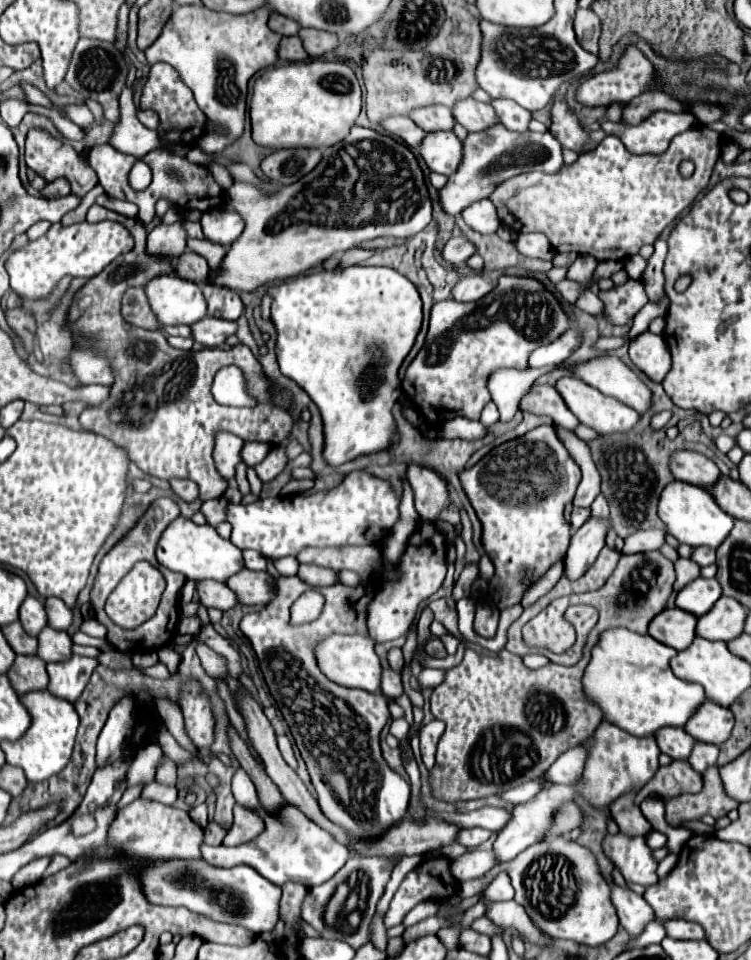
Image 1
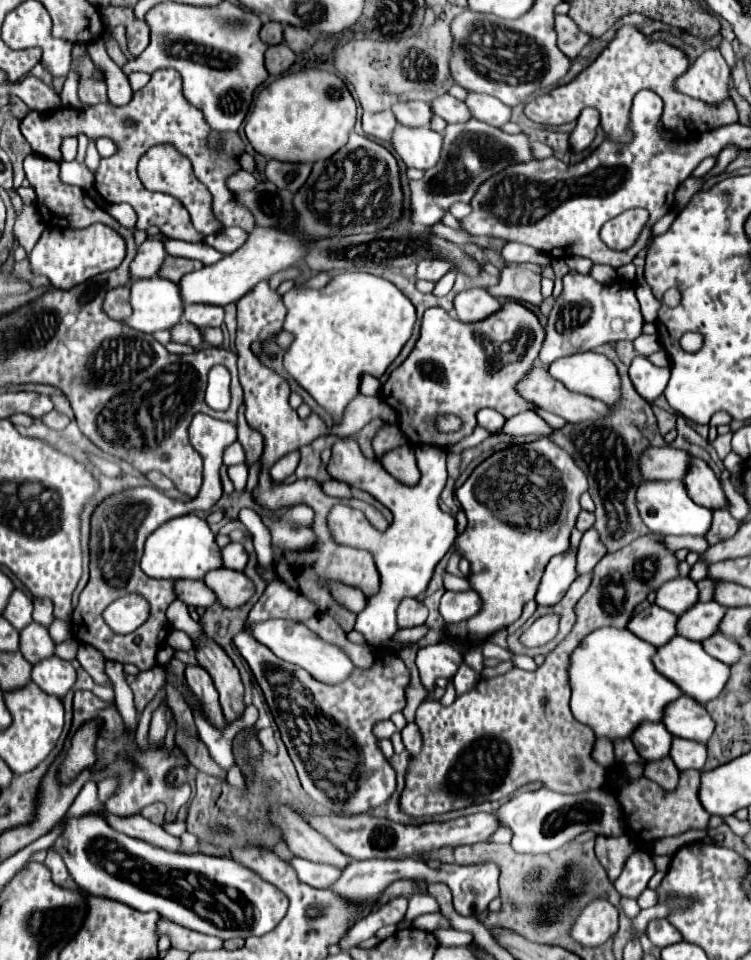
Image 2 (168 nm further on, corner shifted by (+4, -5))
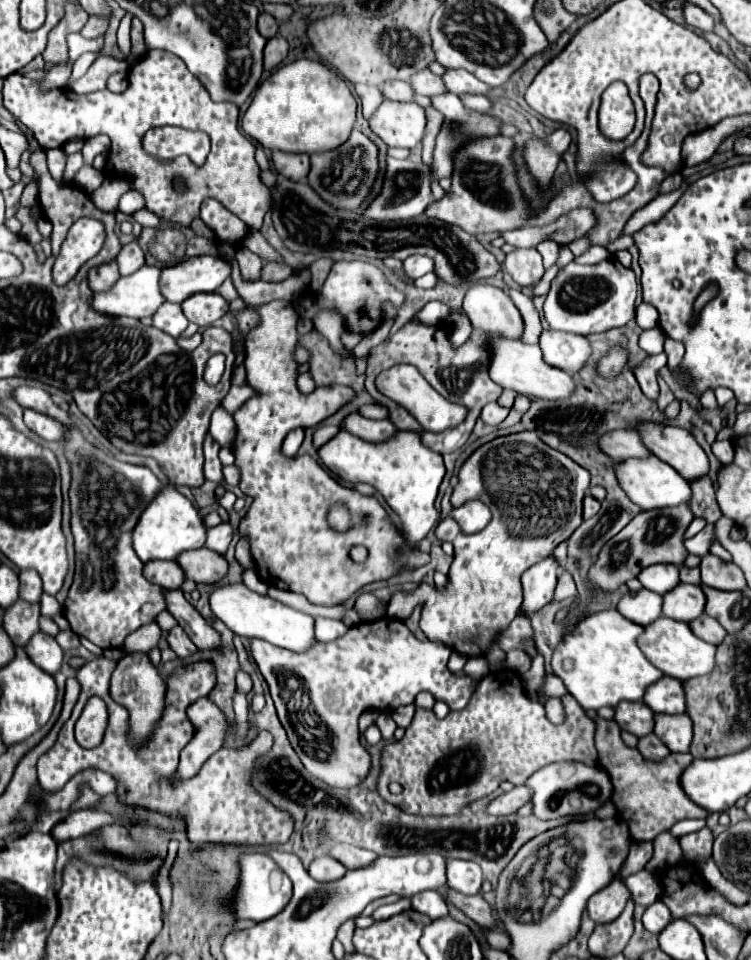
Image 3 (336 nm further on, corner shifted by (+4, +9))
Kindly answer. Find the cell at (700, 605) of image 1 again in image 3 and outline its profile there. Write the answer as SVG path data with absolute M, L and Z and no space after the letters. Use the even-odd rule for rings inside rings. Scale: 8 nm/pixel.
M652 564L638 574L638 580L642 582L644 588L658 594L666 594L680 584L680 574L678 566L674 564Z

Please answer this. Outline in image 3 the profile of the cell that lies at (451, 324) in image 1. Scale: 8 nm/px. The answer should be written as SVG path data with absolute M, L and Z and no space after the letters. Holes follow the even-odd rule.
M410 320L396 334L386 338L382 344L370 348L368 366L366 366L366 390L376 400L376 404L388 408L388 420L398 430L418 430L418 422L402 406L398 406L396 402L392 402L384 394L380 394L376 390L376 386L374 386L374 378L382 370L388 370L388 368L392 368L396 364L412 364L412 366L416 366L420 370L420 374L428 380L428 384L436 392L440 392L448 402L460 404L460 406L464 406L468 410L464 422L458 424L456 428L448 428L448 430L444 430L440 434L430 434L430 432L422 434L422 440L424 440L426 448L430 448L430 450L434 450L438 454L450 454L450 452L454 452L454 450L458 450L460 446L466 444L466 440L470 438L472 428L474 428L476 418L480 416L482 408L488 402L496 402L498 396L502 394L502 388L496 386L488 376L488 366L490 366L490 354L488 354L488 346L486 346L488 336L490 334L486 334L486 332L474 332L464 346L460 346L458 350L452 350L450 342L448 342L446 328L424 326L424 324L416 322L416 320Z

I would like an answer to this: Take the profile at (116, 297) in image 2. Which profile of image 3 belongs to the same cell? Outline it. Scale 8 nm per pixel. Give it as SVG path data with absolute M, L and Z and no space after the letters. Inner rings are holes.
M108 262L108 264L100 264L100 266L94 266L90 272L88 272L88 286L94 290L94 292L102 292L102 290L108 290L116 280L118 280L118 266L116 262Z

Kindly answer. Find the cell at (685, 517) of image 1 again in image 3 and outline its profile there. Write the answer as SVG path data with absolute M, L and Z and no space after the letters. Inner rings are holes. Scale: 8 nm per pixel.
M656 456L628 458L626 462L618 462L614 466L614 472L616 472L620 488L642 510L678 506L678 504L684 504L684 502L690 500L690 484L688 484L688 480L684 480L672 466L658 460Z

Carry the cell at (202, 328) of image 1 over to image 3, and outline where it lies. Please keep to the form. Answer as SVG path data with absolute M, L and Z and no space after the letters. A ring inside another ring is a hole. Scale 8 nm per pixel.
M164 302L152 316L152 326L178 338L186 326L188 326L188 320L180 308L180 304L170 304L170 302Z

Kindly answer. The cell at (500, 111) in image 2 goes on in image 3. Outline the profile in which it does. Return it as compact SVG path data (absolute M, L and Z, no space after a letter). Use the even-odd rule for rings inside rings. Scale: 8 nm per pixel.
M446 70L442 80L446 90L454 94L462 94L462 92L486 94L490 90L484 82L478 82L478 78L474 78L474 74L470 74L468 70Z

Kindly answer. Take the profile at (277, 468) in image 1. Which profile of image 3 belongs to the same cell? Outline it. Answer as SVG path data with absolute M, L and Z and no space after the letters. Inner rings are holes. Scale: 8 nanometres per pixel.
M294 428L294 430L286 436L286 440L284 440L284 444L282 444L284 456L288 456L288 458L296 456L302 440L304 440L304 428Z

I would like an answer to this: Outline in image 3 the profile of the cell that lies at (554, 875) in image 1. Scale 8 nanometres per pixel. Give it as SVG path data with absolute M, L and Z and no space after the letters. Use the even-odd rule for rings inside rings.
M614 880L590 898L588 916L596 924L612 922L622 914L622 910L626 908L628 898L630 898L630 890L626 888L626 884L622 880Z

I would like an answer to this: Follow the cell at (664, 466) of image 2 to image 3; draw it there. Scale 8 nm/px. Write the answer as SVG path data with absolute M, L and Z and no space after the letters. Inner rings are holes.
M612 430L610 434L604 434L598 438L598 448L614 458L614 462L622 462L626 458L646 458L650 456L650 450L642 444L640 434L634 430Z

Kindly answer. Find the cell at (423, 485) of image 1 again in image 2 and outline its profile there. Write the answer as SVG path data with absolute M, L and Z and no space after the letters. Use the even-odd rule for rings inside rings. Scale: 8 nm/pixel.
M410 446L386 452L382 458L382 466L406 486L416 486L420 482L420 470L416 468L414 450Z

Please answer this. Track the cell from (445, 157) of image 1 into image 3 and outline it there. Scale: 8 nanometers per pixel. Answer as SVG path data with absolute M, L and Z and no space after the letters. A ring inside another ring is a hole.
M384 100L378 110L368 118L374 134L378 134L388 146L414 148L420 144L426 128L424 108L414 102Z

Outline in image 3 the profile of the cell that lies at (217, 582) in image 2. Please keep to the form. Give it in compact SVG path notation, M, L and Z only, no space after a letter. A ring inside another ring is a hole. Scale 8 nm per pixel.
M198 548L198 550L188 550L178 554L176 558L178 566L186 574L186 578L202 584L214 584L226 576L228 564L222 554L208 550L208 548Z

